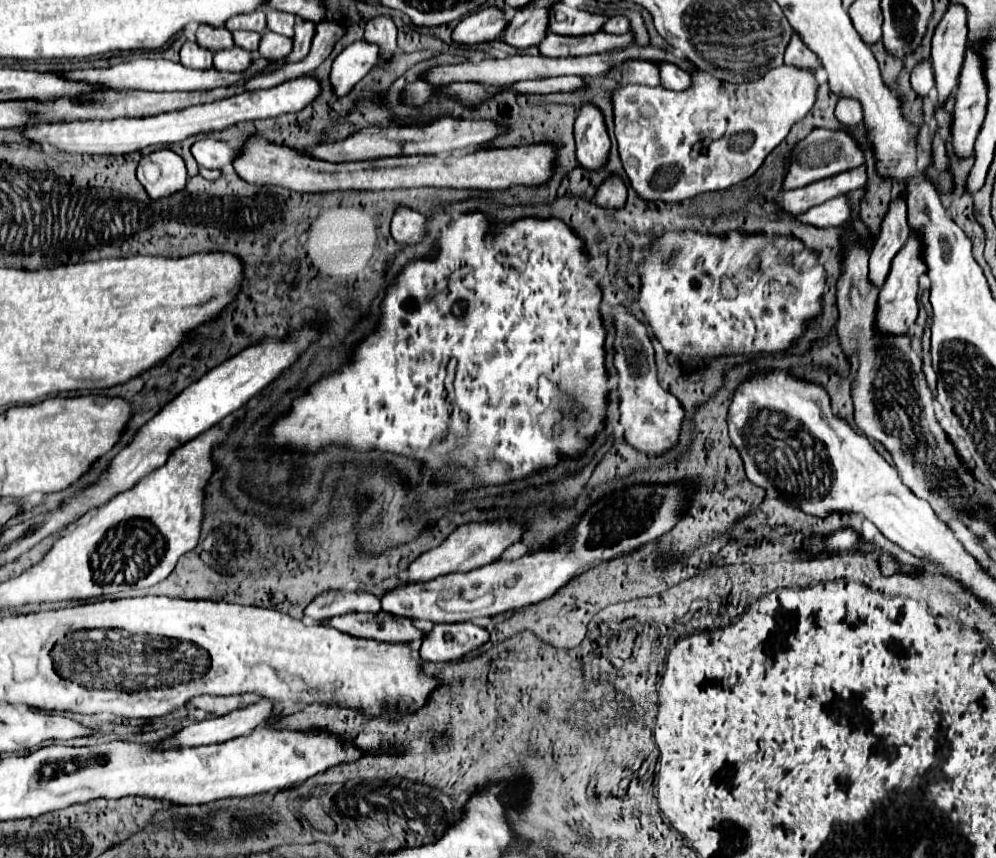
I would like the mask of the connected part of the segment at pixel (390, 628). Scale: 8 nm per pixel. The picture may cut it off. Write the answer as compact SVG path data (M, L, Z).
M386 611L340 615L338 619L330 619L330 623L324 625L332 625L334 629L346 631L348 635L386 643L412 643L424 639L424 631L414 627L412 619L396 617Z

